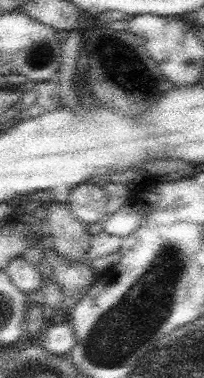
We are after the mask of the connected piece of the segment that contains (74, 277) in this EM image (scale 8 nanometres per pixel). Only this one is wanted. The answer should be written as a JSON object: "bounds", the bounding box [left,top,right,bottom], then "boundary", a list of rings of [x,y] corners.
{"bounds":[44,249,96,317],"boundary":[[[44,249],[44,257],[52,266],[51,277],[58,282],[64,294],[64,304],[61,309],[61,316],[69,317],[70,311],[86,296],[86,292],[92,288],[96,273],[92,265],[82,261],[68,261],[62,259],[56,249]]]}

